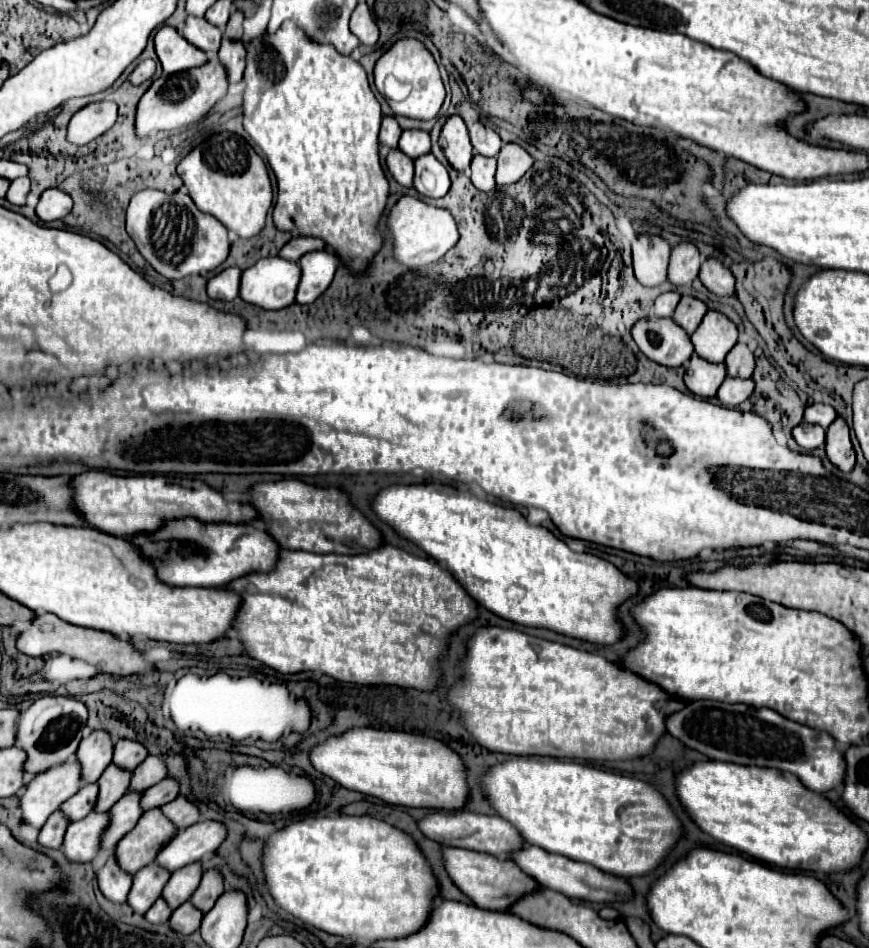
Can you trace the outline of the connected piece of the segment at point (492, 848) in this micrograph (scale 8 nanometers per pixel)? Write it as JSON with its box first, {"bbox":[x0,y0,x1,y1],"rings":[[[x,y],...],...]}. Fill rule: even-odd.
{"bbox":[418,810,526,858],"rings":[[[456,810],[456,812],[434,812],[422,820],[418,820],[420,830],[444,844],[444,846],[456,846],[456,848],[466,848],[466,850],[476,850],[476,852],[490,852],[492,856],[498,858],[506,858],[510,852],[520,850],[526,846],[526,840],[522,840],[522,836],[518,836],[518,830],[502,820],[500,816],[482,816],[482,814],[474,814],[468,810]]]}

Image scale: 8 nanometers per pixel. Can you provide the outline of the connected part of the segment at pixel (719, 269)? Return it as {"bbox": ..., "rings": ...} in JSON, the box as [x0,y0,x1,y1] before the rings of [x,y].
{"bbox":[700,258,734,296],"rings":[[[706,258],[700,268],[700,280],[702,284],[712,290],[718,296],[730,296],[734,294],[734,276],[728,266],[724,266],[716,258]]]}

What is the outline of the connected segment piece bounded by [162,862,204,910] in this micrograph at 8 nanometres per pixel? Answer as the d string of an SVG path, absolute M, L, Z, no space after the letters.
M194 862L190 866L186 866L186 868L180 868L178 872L174 872L170 876L168 884L164 886L162 898L168 902L168 906L172 910L176 910L180 904L184 904L194 894L194 890L200 884L202 874L204 874L202 864L200 862Z

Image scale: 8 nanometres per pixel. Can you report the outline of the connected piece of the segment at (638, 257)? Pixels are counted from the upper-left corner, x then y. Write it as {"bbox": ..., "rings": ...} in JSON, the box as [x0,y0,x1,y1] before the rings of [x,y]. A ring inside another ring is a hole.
{"bbox":[632,234,670,286],"rings":[[[638,234],[632,240],[632,258],[636,278],[644,286],[658,286],[666,280],[670,244],[654,234]]]}

